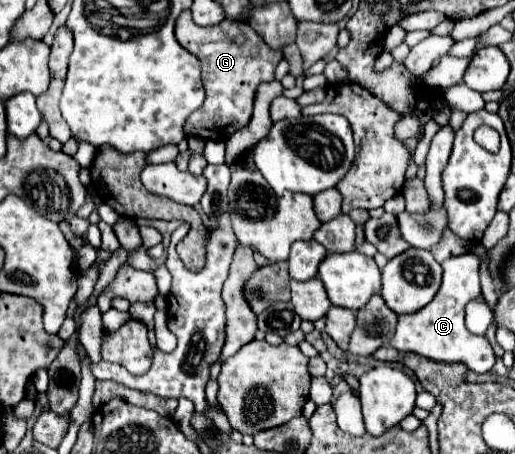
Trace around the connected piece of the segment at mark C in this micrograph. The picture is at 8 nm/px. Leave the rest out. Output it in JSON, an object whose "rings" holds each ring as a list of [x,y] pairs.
{"rings":[[[462,254],[442,262],[444,276],[440,294],[436,294],[436,298],[424,310],[420,310],[420,314],[406,314],[398,318],[398,328],[390,346],[400,352],[416,352],[428,356],[436,362],[462,362],[478,374],[488,372],[496,360],[492,346],[484,336],[474,336],[464,326],[466,304],[482,294],[478,280],[478,266],[480,260],[474,254]]]}

